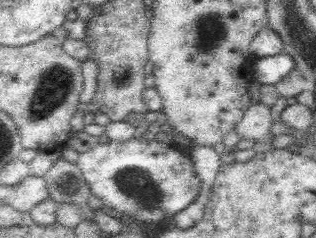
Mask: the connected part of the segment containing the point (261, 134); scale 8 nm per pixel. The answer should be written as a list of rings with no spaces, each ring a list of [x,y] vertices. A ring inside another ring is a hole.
[[[262,101],[251,103],[235,128],[241,140],[271,143],[274,135],[270,129],[273,125],[270,114],[270,106]]]

